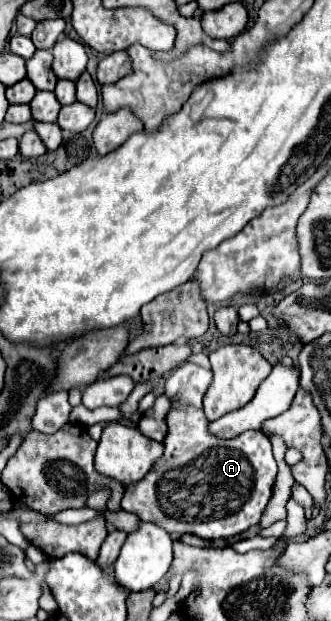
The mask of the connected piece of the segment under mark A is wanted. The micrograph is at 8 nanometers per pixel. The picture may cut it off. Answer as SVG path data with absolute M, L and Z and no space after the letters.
M172 401L166 415L168 435L164 439L164 455L152 465L144 479L126 485L122 509L138 515L142 521L156 523L170 533L192 533L202 539L226 539L244 533L248 527L258 525L266 505L272 497L276 479L276 459L272 445L262 431L244 431L232 439L220 439L208 431L208 419L202 409Z

